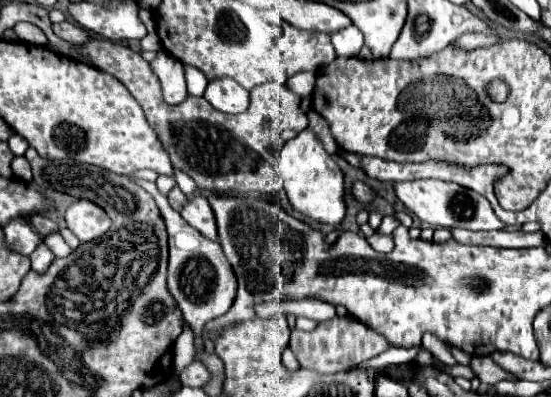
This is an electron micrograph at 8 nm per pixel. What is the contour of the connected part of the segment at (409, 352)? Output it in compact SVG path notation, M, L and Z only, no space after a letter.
M421 345L410 348L391 347L389 350L381 353L377 357L360 363L354 369L366 369L371 365L376 365L376 369L385 369L389 364L401 364L411 362L418 353L423 349Z

